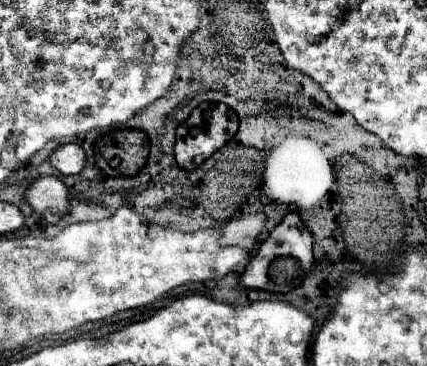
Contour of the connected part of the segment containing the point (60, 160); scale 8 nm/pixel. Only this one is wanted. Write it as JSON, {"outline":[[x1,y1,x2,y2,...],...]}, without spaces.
{"outline":[[68,143,68,145,60,145,58,149,52,151,50,163,64,175,76,175,82,171,82,167,86,163,86,155,80,145]]}

